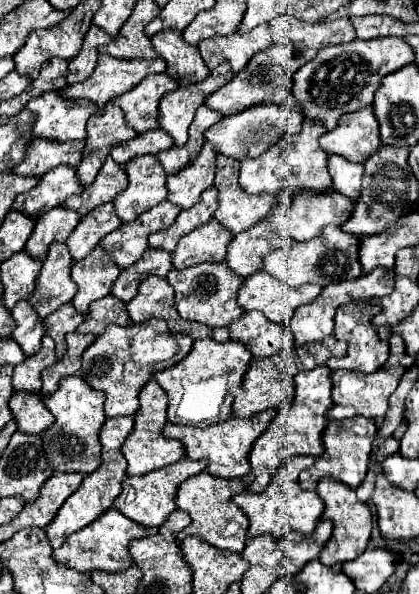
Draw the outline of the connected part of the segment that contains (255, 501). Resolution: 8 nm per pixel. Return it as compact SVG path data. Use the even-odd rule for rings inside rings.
M292 456L284 464L280 464L280 468L272 476L272 482L268 484L268 488L264 492L242 492L232 498L232 502L236 502L250 520L250 528L248 528L250 538L260 536L260 534L272 534L276 538L282 538L284 528L292 528L304 536L314 532L314 528L324 512L324 502L320 500L318 492L302 490L300 482L298 482L298 474L302 470L310 468L314 464L314 460L316 460L314 456Z

